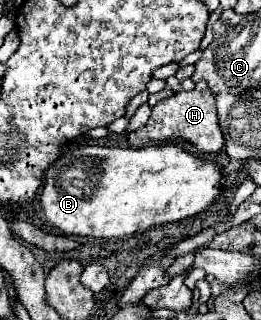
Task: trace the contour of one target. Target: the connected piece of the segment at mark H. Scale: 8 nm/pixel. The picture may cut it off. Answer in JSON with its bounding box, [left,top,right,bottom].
[128,82,224,154]

